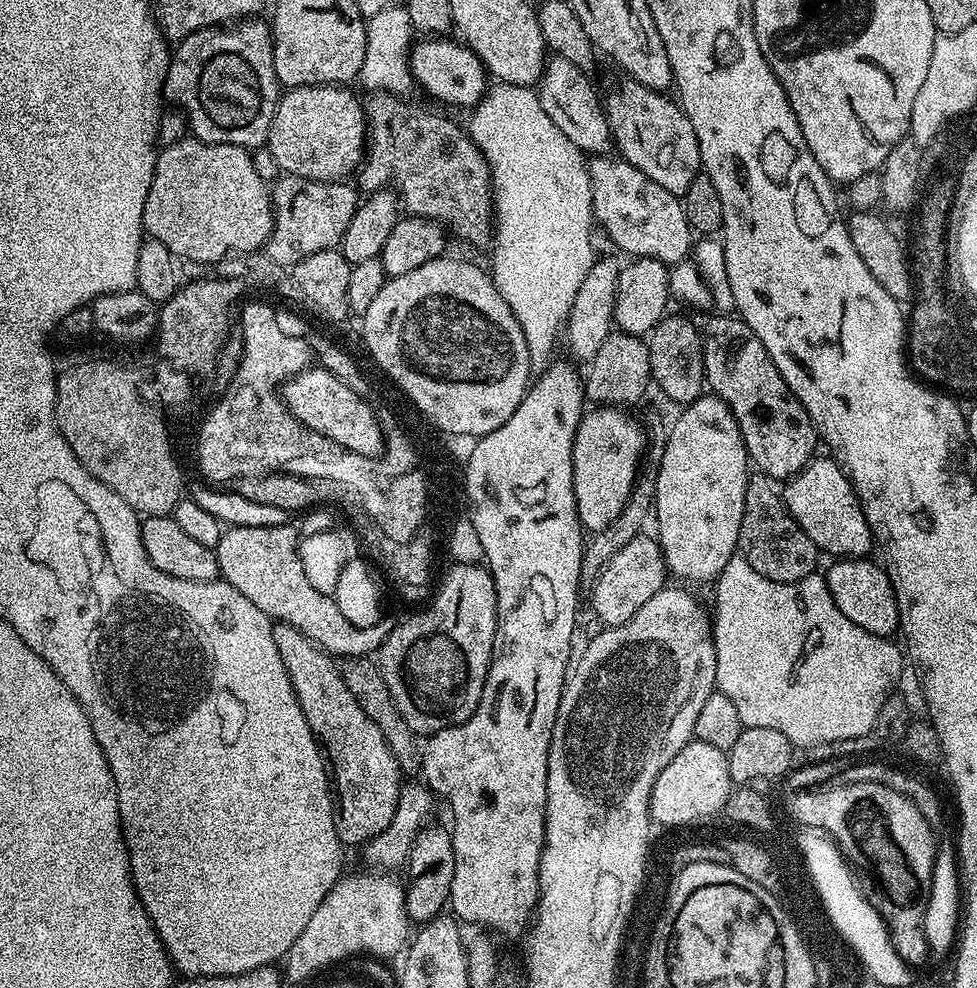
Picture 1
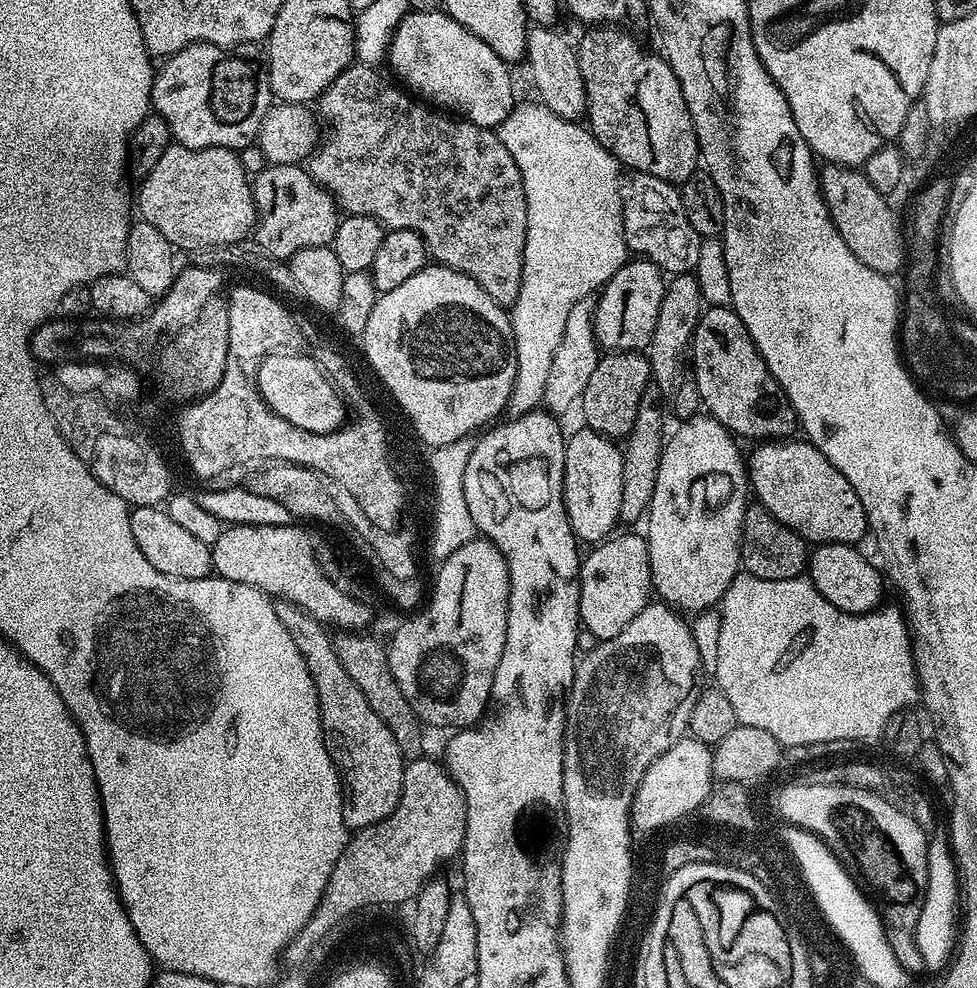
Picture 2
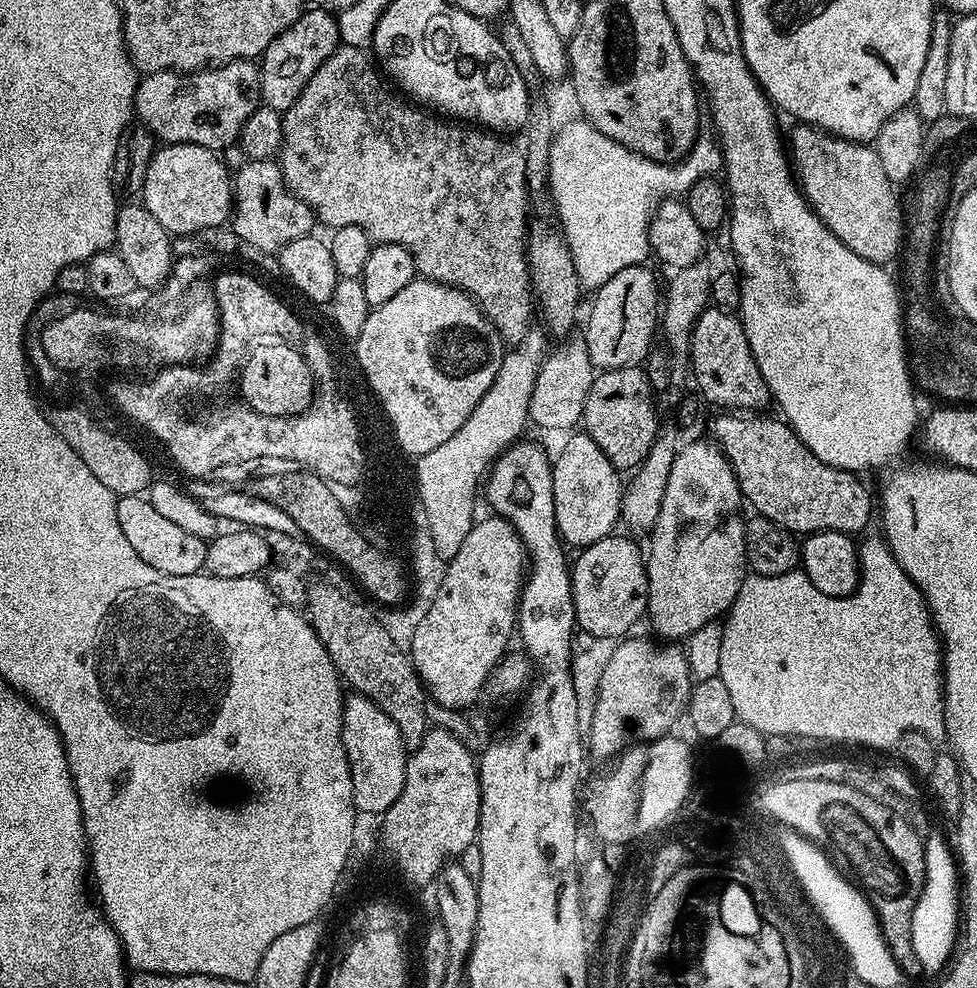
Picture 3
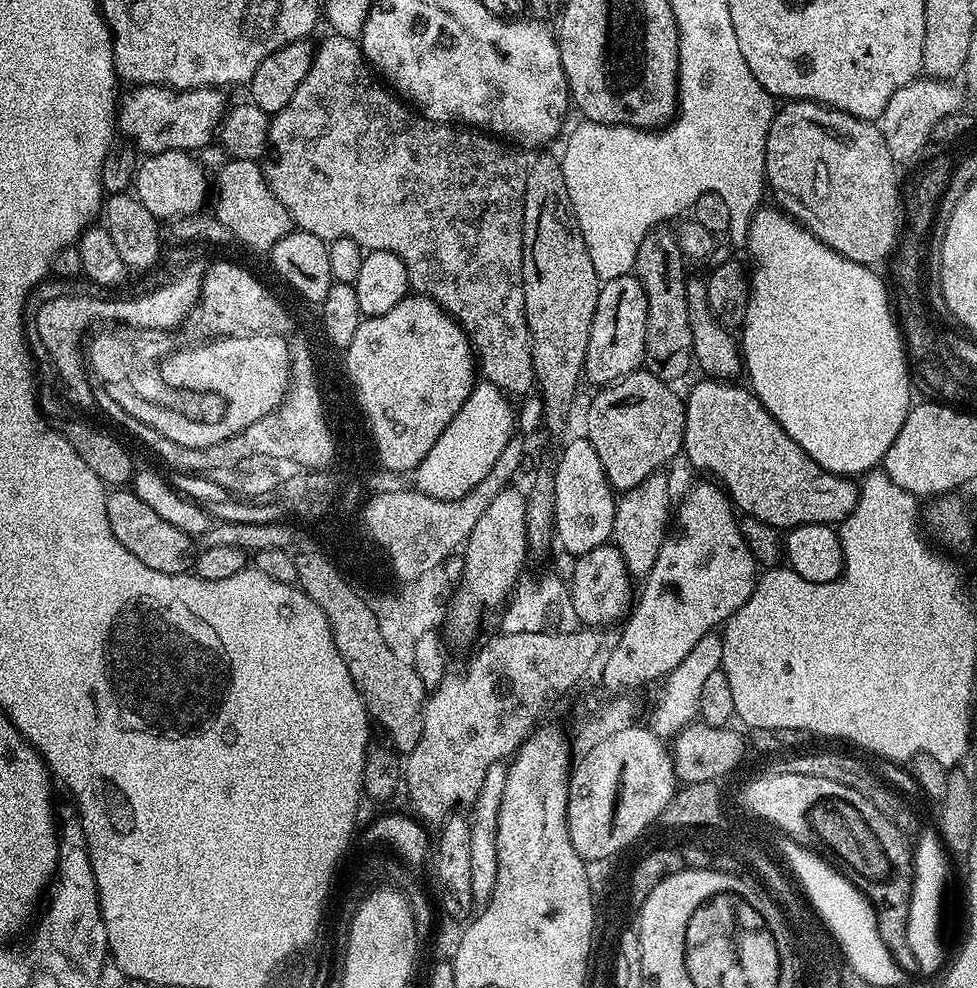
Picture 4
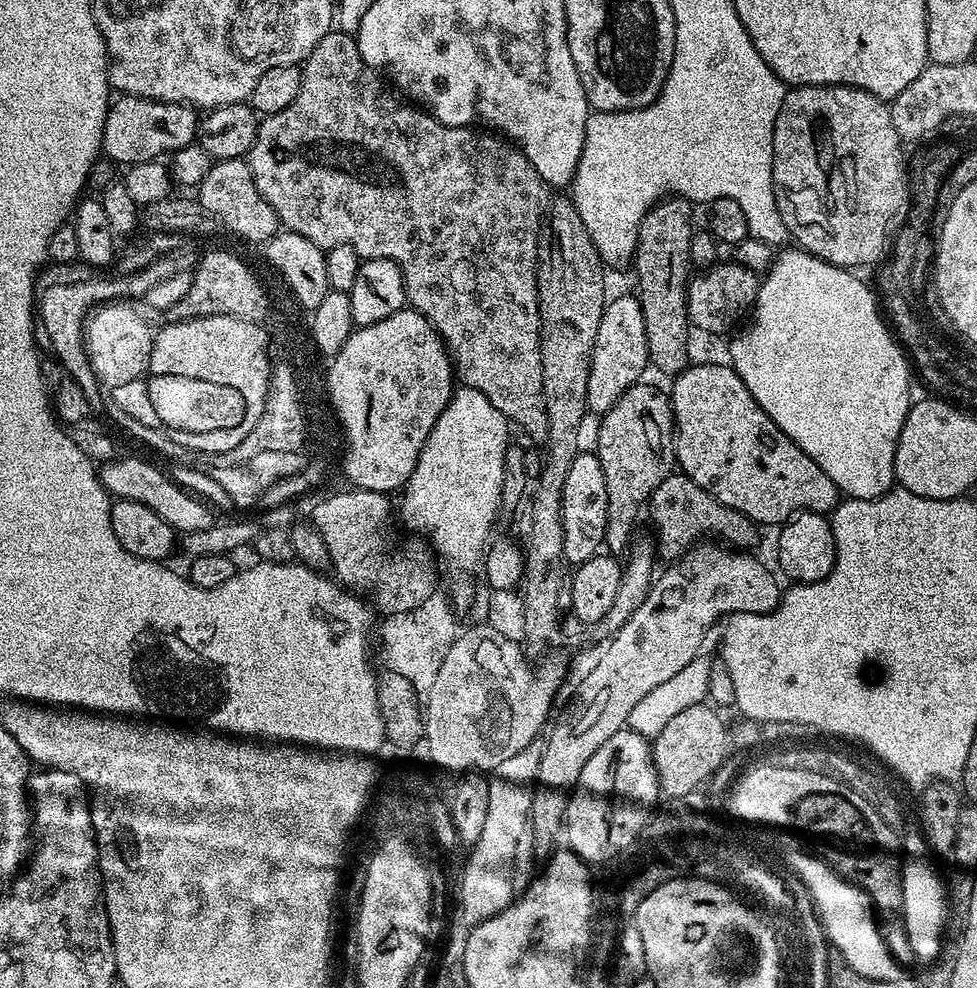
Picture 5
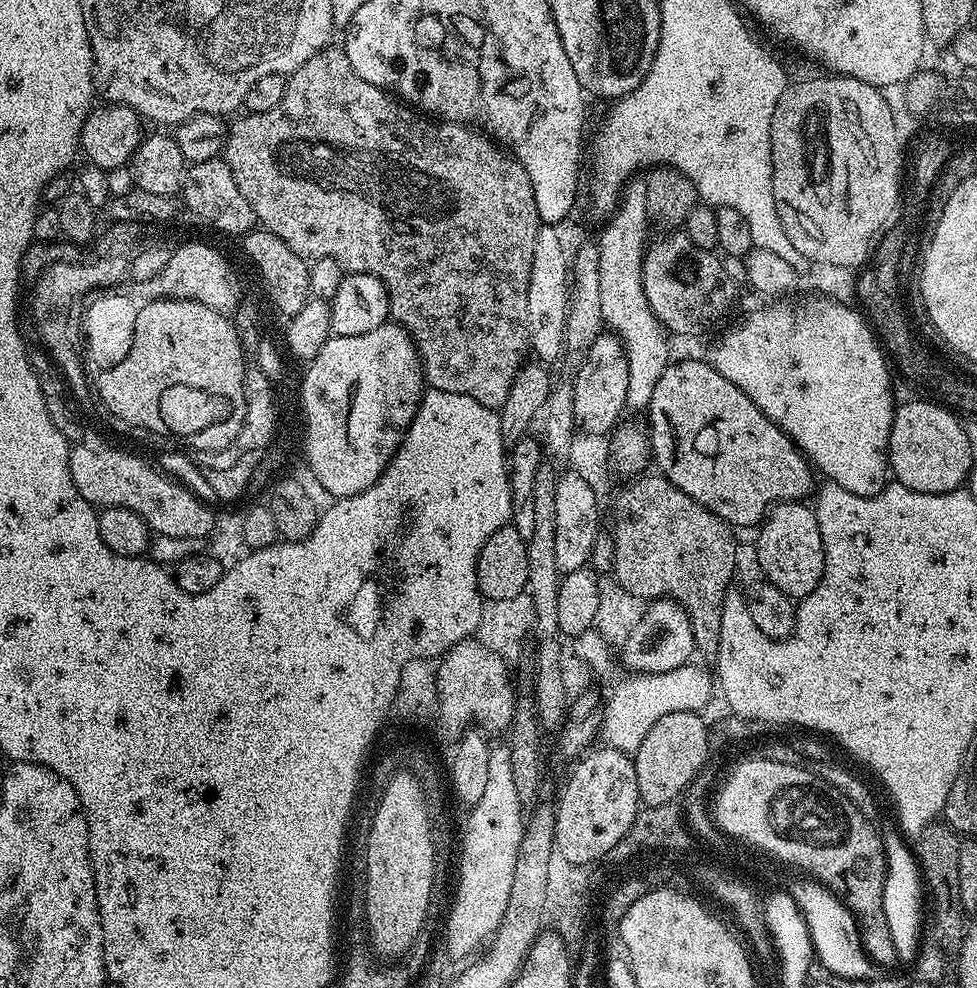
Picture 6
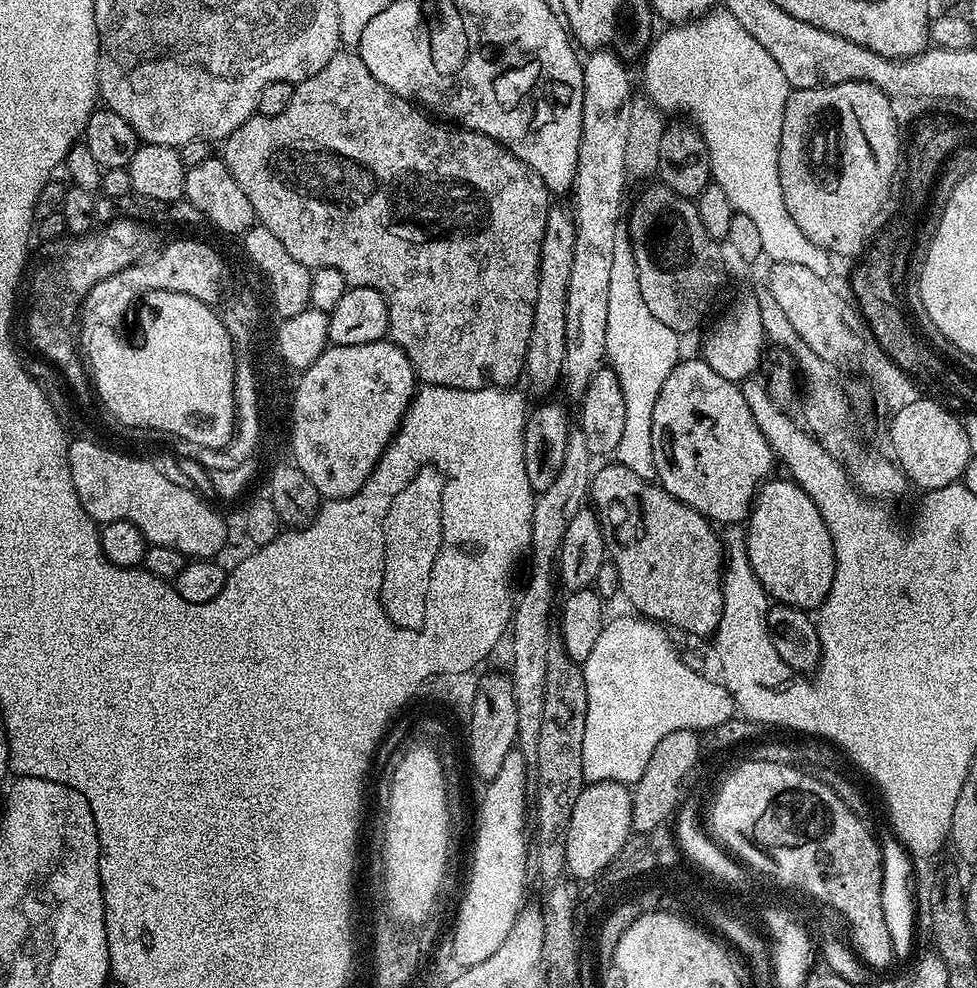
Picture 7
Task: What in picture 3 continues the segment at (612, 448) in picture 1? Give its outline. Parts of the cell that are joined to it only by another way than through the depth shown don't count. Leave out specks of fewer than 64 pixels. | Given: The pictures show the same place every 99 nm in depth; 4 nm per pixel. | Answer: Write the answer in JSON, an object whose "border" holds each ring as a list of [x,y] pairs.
{"border":[[[583,430],[569,435],[569,440],[552,460],[554,482],[554,518],[565,545],[573,544],[583,550],[602,538],[613,535],[615,524],[620,520],[620,499],[624,497],[621,473],[611,464],[610,458],[599,448],[598,442]]]}

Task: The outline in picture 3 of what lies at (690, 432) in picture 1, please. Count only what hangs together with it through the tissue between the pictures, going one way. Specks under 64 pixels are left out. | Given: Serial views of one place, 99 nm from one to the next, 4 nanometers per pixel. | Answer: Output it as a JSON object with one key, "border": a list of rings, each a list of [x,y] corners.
{"border":[[[692,440],[677,451],[670,478],[666,481],[666,494],[662,510],[647,537],[646,563],[648,565],[647,623],[652,623],[655,635],[664,642],[687,641],[698,626],[720,620],[732,607],[738,590],[742,590],[744,577],[749,575],[748,559],[744,553],[745,513],[740,513],[742,497],[734,470],[715,443]]]}

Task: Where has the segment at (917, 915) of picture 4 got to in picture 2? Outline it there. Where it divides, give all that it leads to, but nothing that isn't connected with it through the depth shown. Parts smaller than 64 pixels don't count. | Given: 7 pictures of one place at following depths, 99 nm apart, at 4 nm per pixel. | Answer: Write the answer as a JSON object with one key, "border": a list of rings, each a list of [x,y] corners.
{"border":[[[937,827],[929,837],[927,850],[927,900],[919,915],[918,928],[915,930],[915,941],[922,953],[924,967],[927,971],[943,971],[951,961],[956,944],[958,928],[958,905],[960,902],[960,879],[955,853],[951,847],[951,839],[947,829]]]}

